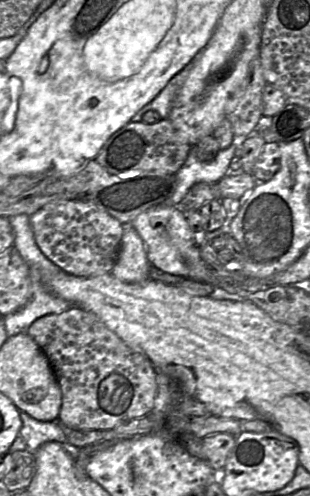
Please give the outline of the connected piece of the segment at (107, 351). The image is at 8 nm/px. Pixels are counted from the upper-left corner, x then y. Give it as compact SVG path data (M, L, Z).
M71 307L65 312L35 320L26 333L46 355L59 384L62 395L59 423L74 429L109 430L125 421L144 417L153 410L157 392L156 368L144 354L130 348L94 313Z

